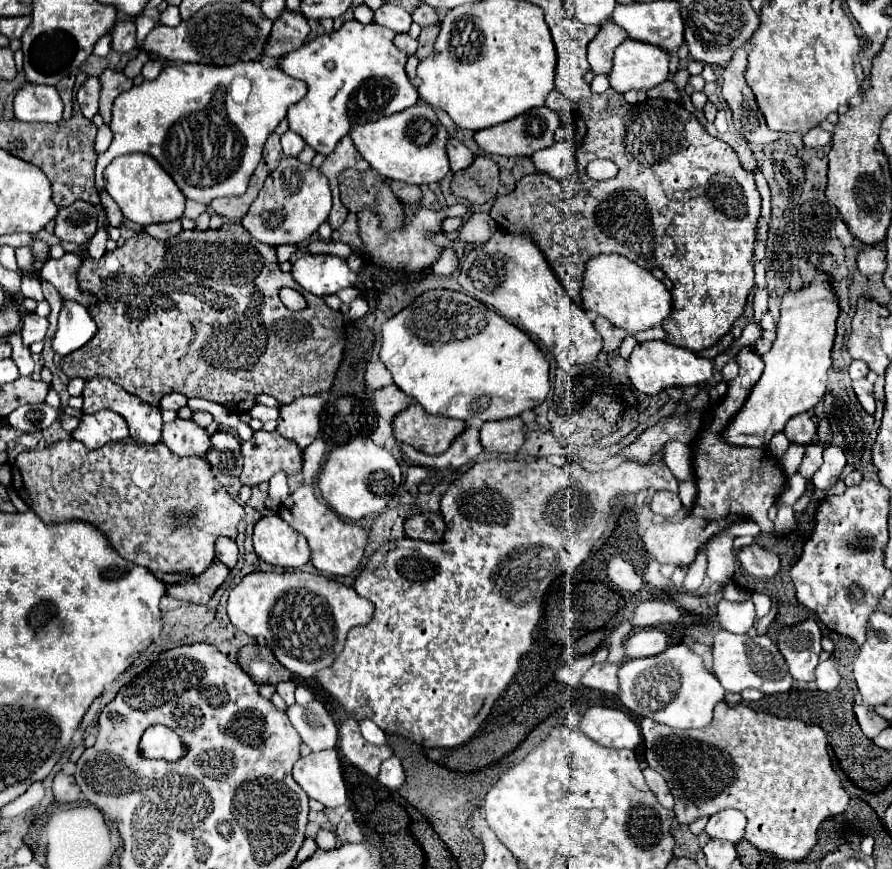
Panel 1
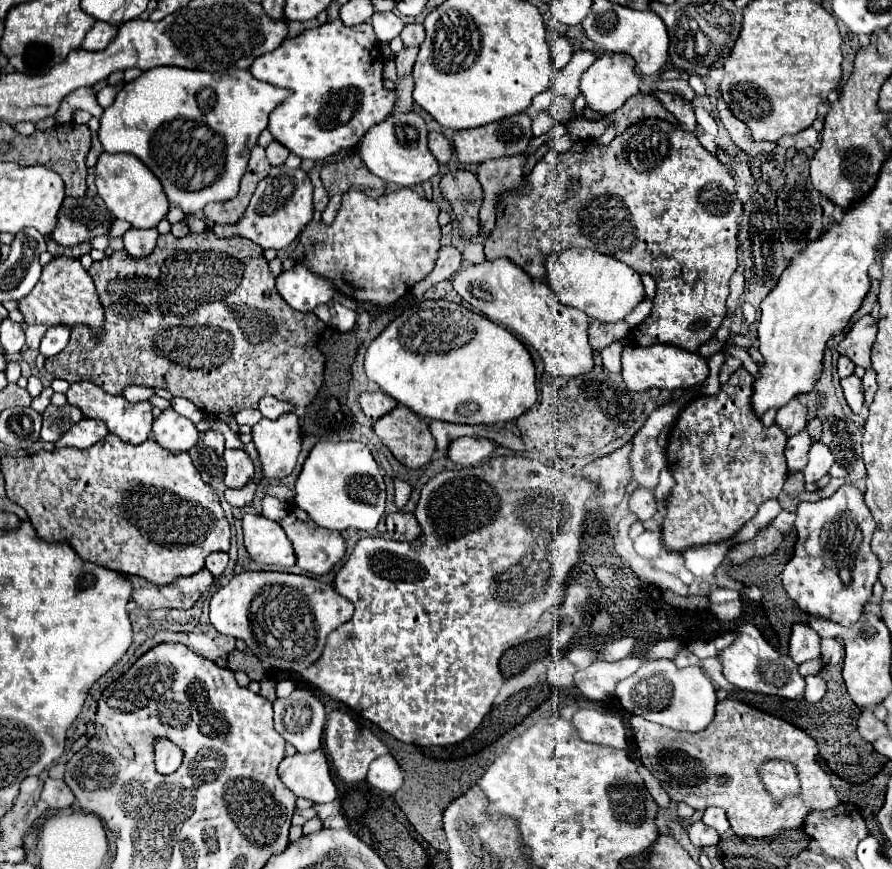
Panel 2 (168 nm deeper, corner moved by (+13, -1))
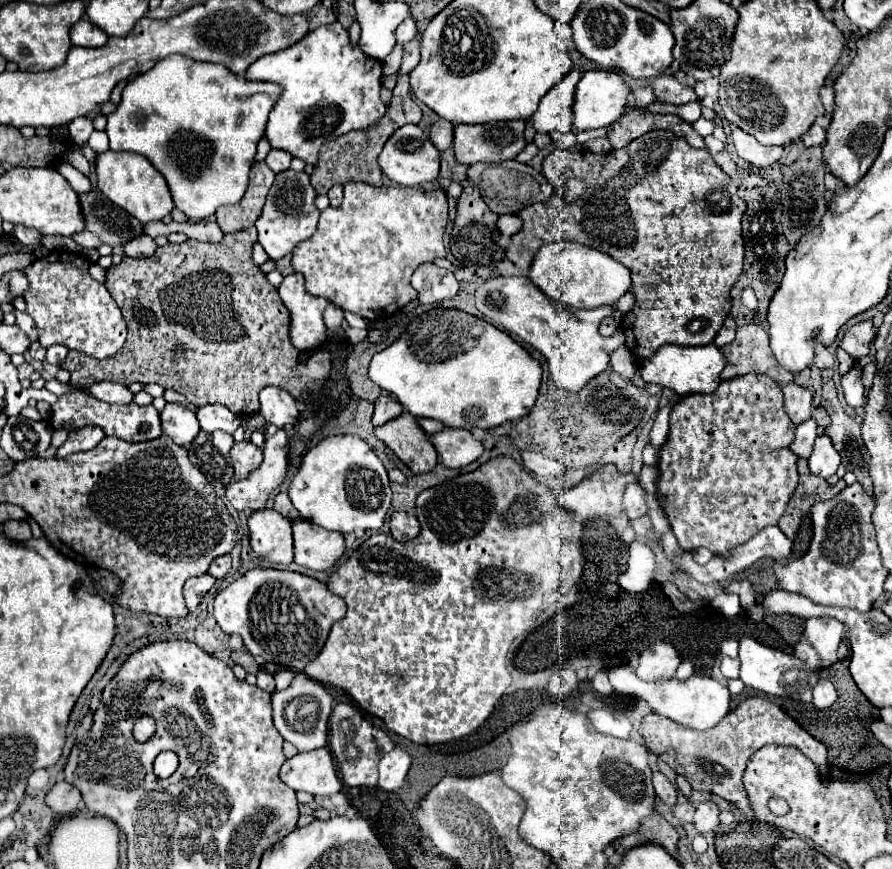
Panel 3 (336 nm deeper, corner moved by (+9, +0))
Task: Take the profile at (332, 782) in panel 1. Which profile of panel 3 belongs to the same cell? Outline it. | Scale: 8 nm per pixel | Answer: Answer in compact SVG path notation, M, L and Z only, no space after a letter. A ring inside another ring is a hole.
M329 747L297 753L295 757L287 759L279 777L293 791L305 791L313 797L335 795L341 791L341 781L337 777Z

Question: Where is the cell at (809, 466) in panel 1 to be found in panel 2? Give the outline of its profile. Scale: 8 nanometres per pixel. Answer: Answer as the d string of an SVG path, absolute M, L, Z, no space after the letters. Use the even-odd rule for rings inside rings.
M807 430L789 438L789 442L785 446L785 458L787 458L789 472L801 472L805 468L809 448L811 448L811 440L809 440Z

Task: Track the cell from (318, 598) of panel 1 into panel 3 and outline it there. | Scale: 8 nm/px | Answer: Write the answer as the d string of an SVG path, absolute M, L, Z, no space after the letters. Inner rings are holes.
M251 569L215 597L215 619L225 633L239 633L247 651L257 657L259 663L275 663L291 671L303 671L305 665L319 655L331 625L339 621L345 611L345 601L333 595L327 585L307 575L279 569Z

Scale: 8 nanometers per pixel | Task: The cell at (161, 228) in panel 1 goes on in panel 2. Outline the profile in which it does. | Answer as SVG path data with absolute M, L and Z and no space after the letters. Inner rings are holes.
M129 228L129 230L123 234L125 250L127 250L131 256L135 256L135 258L141 258L141 256L151 254L153 248L155 248L157 238L159 238L157 228L149 228L149 230Z

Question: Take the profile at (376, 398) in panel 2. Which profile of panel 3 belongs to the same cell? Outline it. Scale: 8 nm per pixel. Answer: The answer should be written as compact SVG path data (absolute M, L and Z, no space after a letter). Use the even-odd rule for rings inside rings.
M381 395L375 401L375 413L373 413L373 425L383 425L395 417L399 417L403 413L403 407L395 401L395 397L385 397Z

